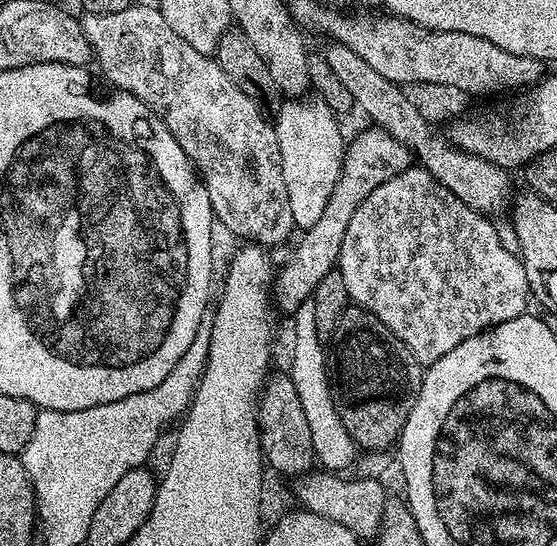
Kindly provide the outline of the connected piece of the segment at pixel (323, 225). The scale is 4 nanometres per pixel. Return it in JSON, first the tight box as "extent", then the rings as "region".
{"extent":[272,125,412,312],"region":[[[370,125],[367,128],[367,131],[360,132],[354,140],[351,138],[347,142],[346,156],[342,162],[340,177],[336,181],[336,189],[332,189],[332,197],[328,199],[328,205],[324,207],[323,216],[316,221],[316,225],[307,227],[301,232],[302,240],[295,245],[290,260],[277,272],[272,295],[276,300],[276,307],[279,312],[294,311],[305,299],[307,302],[313,296],[316,285],[320,285],[320,281],[328,272],[337,268],[340,245],[344,245],[344,233],[348,230],[348,225],[351,223],[356,209],[360,209],[360,201],[364,201],[364,197],[368,197],[368,193],[372,193],[372,189],[384,185],[384,181],[404,173],[412,165],[412,153],[391,131],[386,131],[385,128],[377,125]]]}

